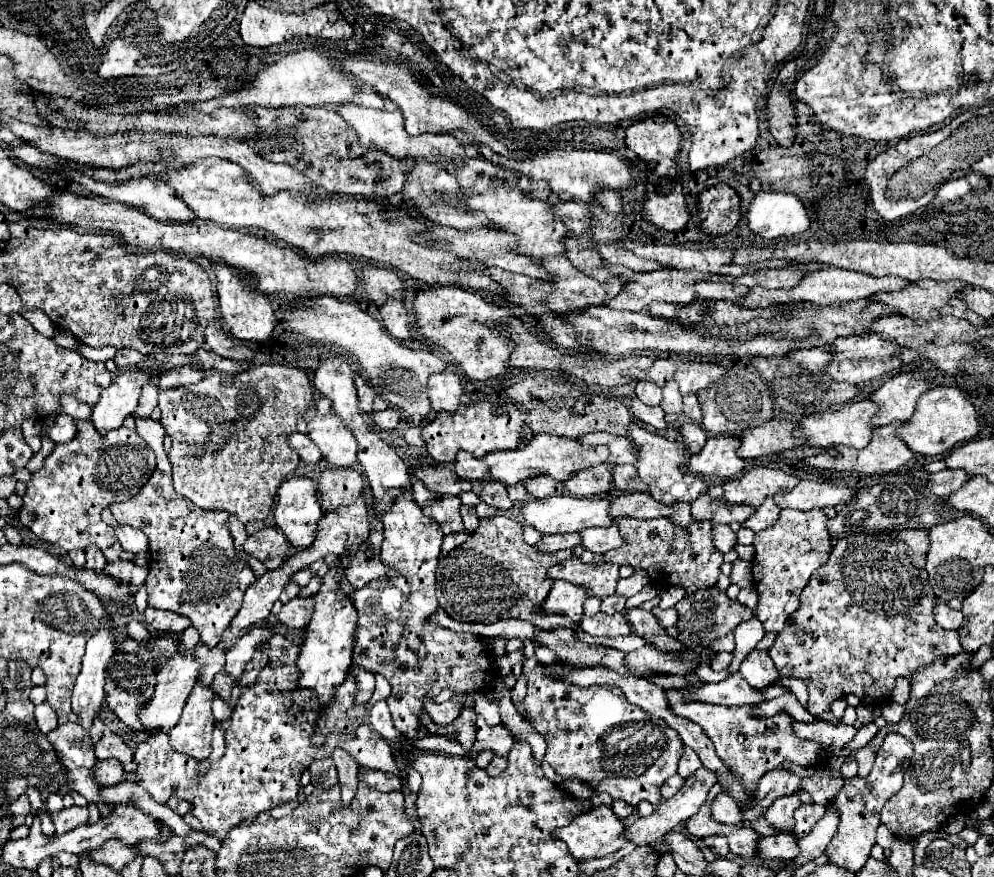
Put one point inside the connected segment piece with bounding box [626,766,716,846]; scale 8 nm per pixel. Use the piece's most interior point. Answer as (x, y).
(670, 813)

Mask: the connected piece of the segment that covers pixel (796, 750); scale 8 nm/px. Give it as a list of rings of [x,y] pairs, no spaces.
[[[666,692],[668,702],[674,710],[674,714],[684,716],[696,724],[702,726],[704,734],[714,742],[718,756],[728,766],[728,770],[740,778],[744,788],[754,790],[760,776],[766,772],[778,768],[784,760],[792,760],[799,766],[825,765],[829,755],[828,752],[812,740],[798,740],[794,734],[794,724],[788,712],[780,712],[772,718],[758,718],[752,716],[754,708],[724,708],[714,704],[700,704],[700,702],[686,702],[678,692]]]

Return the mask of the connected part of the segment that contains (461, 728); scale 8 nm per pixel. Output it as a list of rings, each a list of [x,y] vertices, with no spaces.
[[[473,707],[465,708],[460,718],[458,718],[456,722],[448,724],[448,726],[436,726],[436,724],[430,720],[428,714],[422,714],[422,716],[420,716],[422,724],[426,724],[428,730],[434,732],[434,734],[452,734],[452,732],[456,732],[456,734],[458,734],[456,740],[460,742],[466,751],[470,751],[476,738],[476,726],[473,724],[473,720],[475,719],[476,715]]]

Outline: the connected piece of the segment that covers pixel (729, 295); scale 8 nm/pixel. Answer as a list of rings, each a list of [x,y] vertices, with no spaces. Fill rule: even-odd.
[[[696,280],[694,282],[696,298],[712,298],[712,300],[738,300],[748,294],[748,286],[732,284],[728,280]]]

